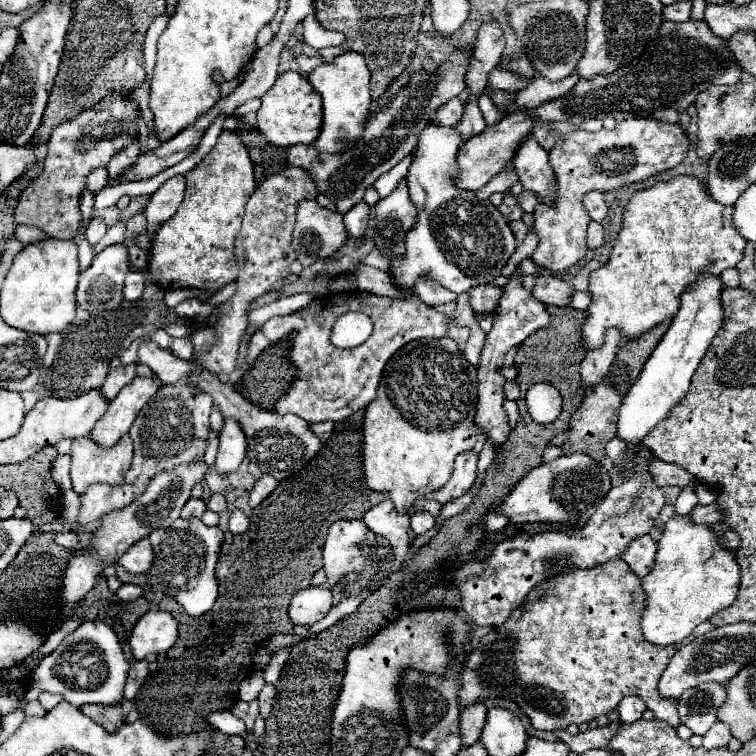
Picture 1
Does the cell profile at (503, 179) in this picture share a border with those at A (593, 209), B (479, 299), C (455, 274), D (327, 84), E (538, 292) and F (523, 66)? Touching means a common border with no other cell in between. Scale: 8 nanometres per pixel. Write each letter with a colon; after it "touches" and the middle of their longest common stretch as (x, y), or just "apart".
A: apart
B: apart
C: touches (480, 197)
D: apart
E: apart
F: apart

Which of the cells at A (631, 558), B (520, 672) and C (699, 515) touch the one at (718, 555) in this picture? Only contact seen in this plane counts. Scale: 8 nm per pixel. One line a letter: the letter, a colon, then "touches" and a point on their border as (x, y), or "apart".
A: touches (652, 563)
B: touches (639, 621)
C: touches (695, 522)

